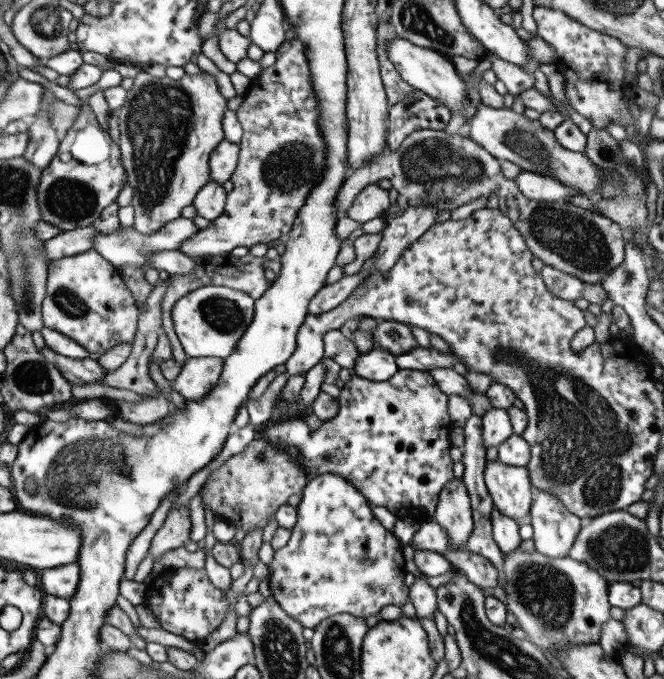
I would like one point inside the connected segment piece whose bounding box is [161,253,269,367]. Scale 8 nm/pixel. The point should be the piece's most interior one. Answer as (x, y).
(246, 274)

